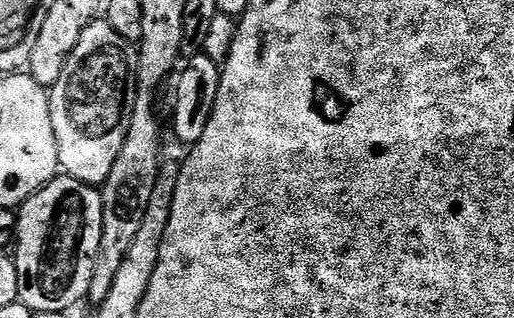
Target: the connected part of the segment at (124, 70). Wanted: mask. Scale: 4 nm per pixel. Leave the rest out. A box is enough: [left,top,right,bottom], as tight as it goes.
[48,19,137,184]

